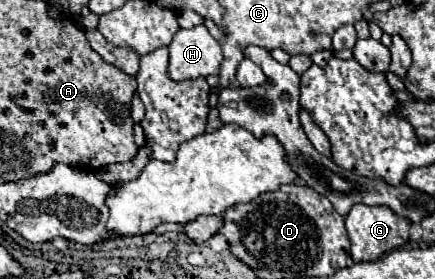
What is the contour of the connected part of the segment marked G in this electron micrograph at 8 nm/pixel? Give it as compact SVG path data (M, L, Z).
M355 204L351 212L345 218L347 234L351 240L351 258L355 262L373 262L381 258L383 254L391 252L393 248L401 248L409 242L409 228L411 220L395 214L387 206L367 206L367 204Z

